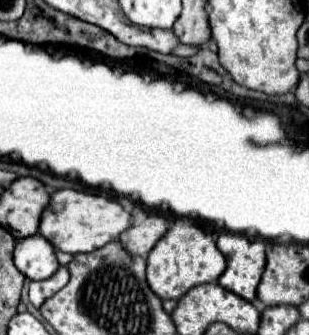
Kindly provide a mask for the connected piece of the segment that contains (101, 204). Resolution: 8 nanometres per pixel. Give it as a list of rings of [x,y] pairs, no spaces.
[[[60,189],[52,195],[50,205],[42,213],[40,233],[48,241],[52,241],[56,249],[78,255],[96,251],[102,245],[118,239],[120,233],[124,233],[130,225],[132,225],[132,215],[118,201],[76,189]]]

